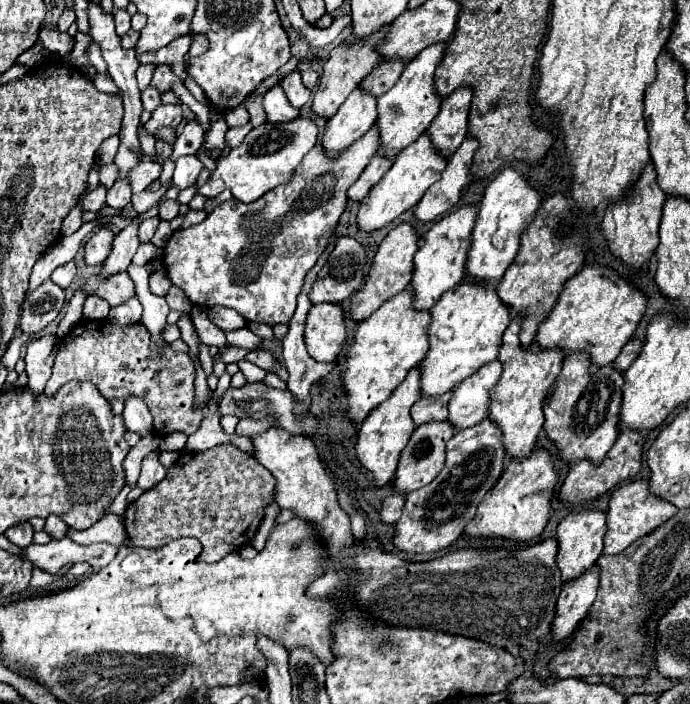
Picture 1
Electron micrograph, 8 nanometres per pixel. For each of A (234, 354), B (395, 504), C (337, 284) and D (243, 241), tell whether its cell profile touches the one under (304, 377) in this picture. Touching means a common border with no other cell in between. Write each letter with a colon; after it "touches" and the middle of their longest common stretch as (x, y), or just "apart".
A: apart
B: apart
C: touches (311, 287)
D: touches (299, 292)

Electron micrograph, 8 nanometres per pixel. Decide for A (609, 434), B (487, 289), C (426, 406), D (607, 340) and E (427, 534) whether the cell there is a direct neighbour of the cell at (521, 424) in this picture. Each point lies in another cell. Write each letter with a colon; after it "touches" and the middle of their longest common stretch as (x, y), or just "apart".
A: touches (549, 388)
B: touches (501, 338)
C: apart
D: touches (548, 348)
E: touches (501, 435)

